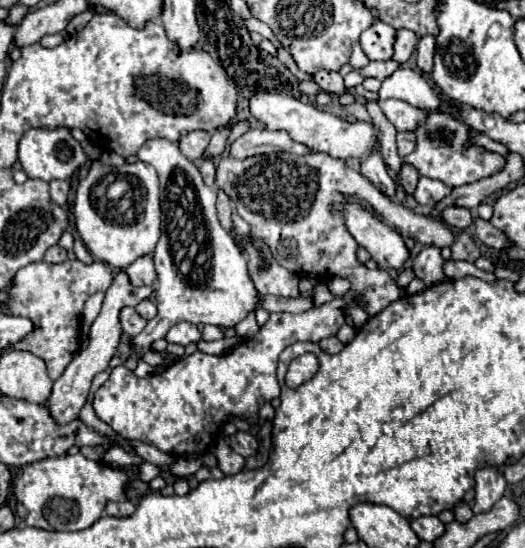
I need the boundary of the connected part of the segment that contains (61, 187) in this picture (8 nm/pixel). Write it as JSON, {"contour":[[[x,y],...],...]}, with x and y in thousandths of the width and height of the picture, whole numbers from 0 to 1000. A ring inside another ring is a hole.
{"contour":[[[97,328],[93,339],[97,339],[97,365],[112,376],[124,376],[128,361],[131,361],[131,350],[139,343],[135,328]]]}

